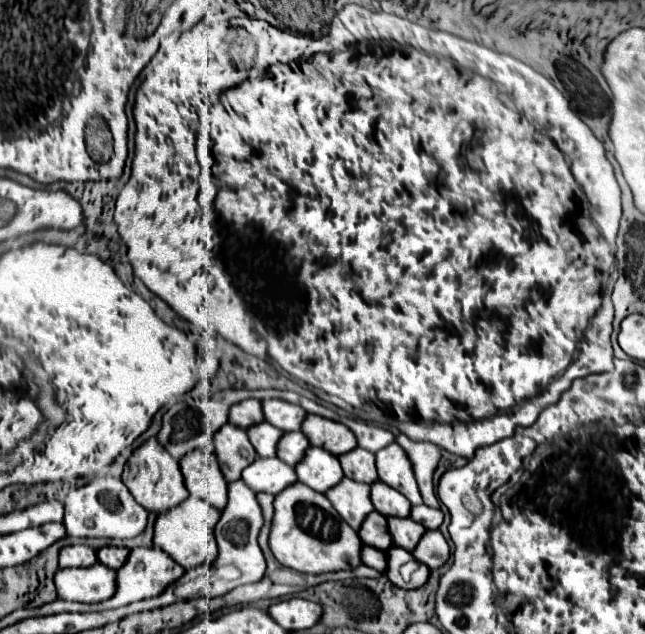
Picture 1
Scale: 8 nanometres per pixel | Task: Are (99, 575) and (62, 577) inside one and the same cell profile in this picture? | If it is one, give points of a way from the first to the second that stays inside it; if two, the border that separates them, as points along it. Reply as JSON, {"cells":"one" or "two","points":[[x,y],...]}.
{"cells":"one","points":[[80,581]]}

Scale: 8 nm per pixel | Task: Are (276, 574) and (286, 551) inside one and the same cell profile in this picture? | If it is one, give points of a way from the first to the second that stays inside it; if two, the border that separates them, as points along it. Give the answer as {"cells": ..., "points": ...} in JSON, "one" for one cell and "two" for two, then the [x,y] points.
{"cells":"two","points":[[275,495],[273,503],[275,512],[269,545],[276,560],[281,562],[282,566],[302,574],[322,575],[352,571],[363,565]]}

